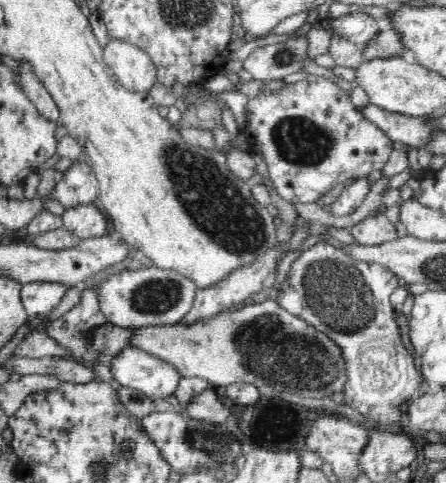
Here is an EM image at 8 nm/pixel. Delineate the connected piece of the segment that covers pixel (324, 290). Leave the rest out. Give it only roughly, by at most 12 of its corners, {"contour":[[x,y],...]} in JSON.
{"contour":[[318,242],[277,302],[340,346],[345,405],[406,424],[424,381],[398,276]]}

